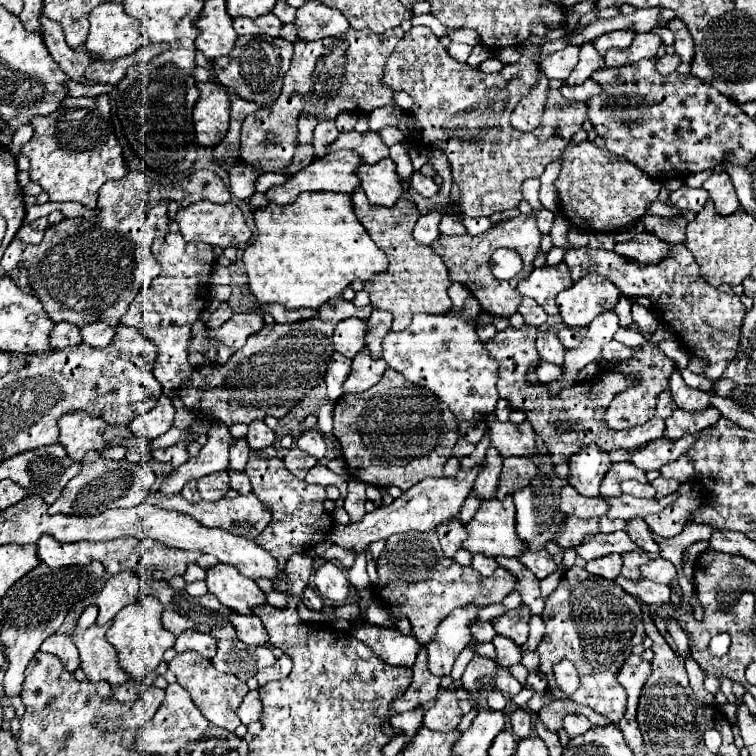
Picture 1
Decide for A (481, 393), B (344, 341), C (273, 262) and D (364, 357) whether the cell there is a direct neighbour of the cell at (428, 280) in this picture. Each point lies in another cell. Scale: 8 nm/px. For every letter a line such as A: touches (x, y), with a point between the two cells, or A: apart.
A: touches (417, 313)
B: apart
C: touches (372, 241)
D: apart

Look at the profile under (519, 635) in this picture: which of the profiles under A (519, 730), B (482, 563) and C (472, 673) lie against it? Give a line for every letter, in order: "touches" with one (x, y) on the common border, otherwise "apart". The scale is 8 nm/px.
A: apart
B: apart
C: apart

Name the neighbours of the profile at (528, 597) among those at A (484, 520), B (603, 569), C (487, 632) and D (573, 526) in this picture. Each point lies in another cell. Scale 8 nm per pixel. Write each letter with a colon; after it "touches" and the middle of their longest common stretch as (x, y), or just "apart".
A: touches (507, 556)
B: apart
C: apart
D: apart

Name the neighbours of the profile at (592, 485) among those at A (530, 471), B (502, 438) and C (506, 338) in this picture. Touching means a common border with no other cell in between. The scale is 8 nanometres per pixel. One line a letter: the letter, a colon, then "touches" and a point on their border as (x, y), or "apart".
A: apart
B: apart
C: touches (582, 448)

